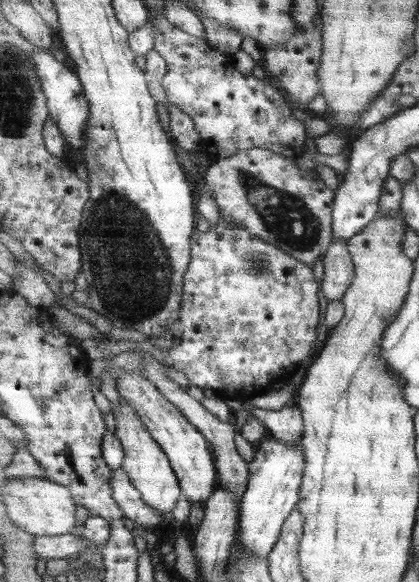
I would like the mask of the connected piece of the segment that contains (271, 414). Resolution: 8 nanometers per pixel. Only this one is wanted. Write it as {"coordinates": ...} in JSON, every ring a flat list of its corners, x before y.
{"coordinates":[[295,403,285,406,282,410,253,408,248,413,248,419,258,418,274,439,284,444,295,444,304,434,304,417,301,412,302,409]]}

